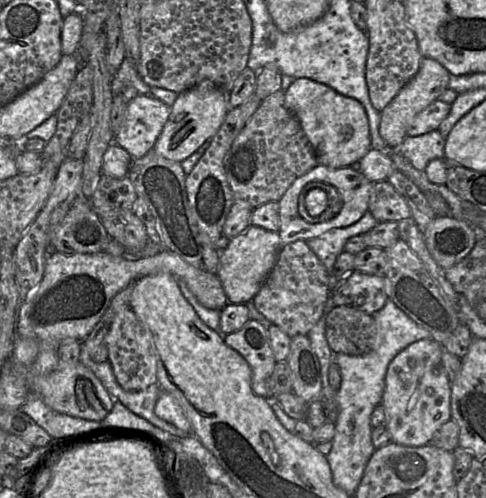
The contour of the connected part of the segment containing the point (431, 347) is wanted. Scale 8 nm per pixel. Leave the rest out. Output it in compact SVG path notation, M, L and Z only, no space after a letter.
M432 338L413 342L389 363L381 404L391 441L403 446L424 446L442 424L451 419L451 382L442 364L443 347Z

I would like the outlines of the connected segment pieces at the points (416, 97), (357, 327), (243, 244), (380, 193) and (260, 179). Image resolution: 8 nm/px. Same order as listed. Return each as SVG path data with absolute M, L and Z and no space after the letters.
M423 57L418 72L403 86L381 111L379 133L389 149L398 148L407 137L407 130L415 116L437 100L447 89L450 73L438 61Z
M341 305L326 317L326 339L335 353L361 356L379 347L379 333L372 315Z
M250 225L230 240L219 257L218 277L230 303L252 301L273 268L282 247L278 232Z
M388 180L375 182L371 189L368 212L378 223L411 218L410 207L404 197Z
M285 91L264 99L245 127L234 140L225 161L230 187L235 199L247 201L254 209L270 201L279 201L291 184L318 164L315 151L298 119L285 105Z

